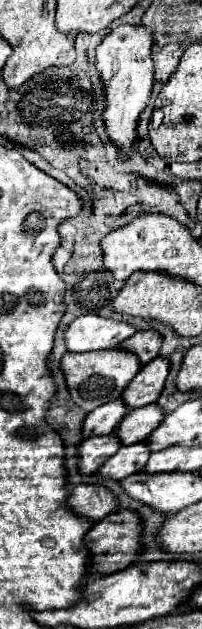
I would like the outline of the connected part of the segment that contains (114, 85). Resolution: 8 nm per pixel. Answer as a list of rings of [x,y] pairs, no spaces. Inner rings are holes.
[[[125,25],[125,45],[99,45],[97,71],[107,91],[107,109],[103,113],[111,141],[129,149],[137,139],[135,125],[139,113],[147,107],[153,89],[153,59],[151,59],[151,33],[149,29]]]

